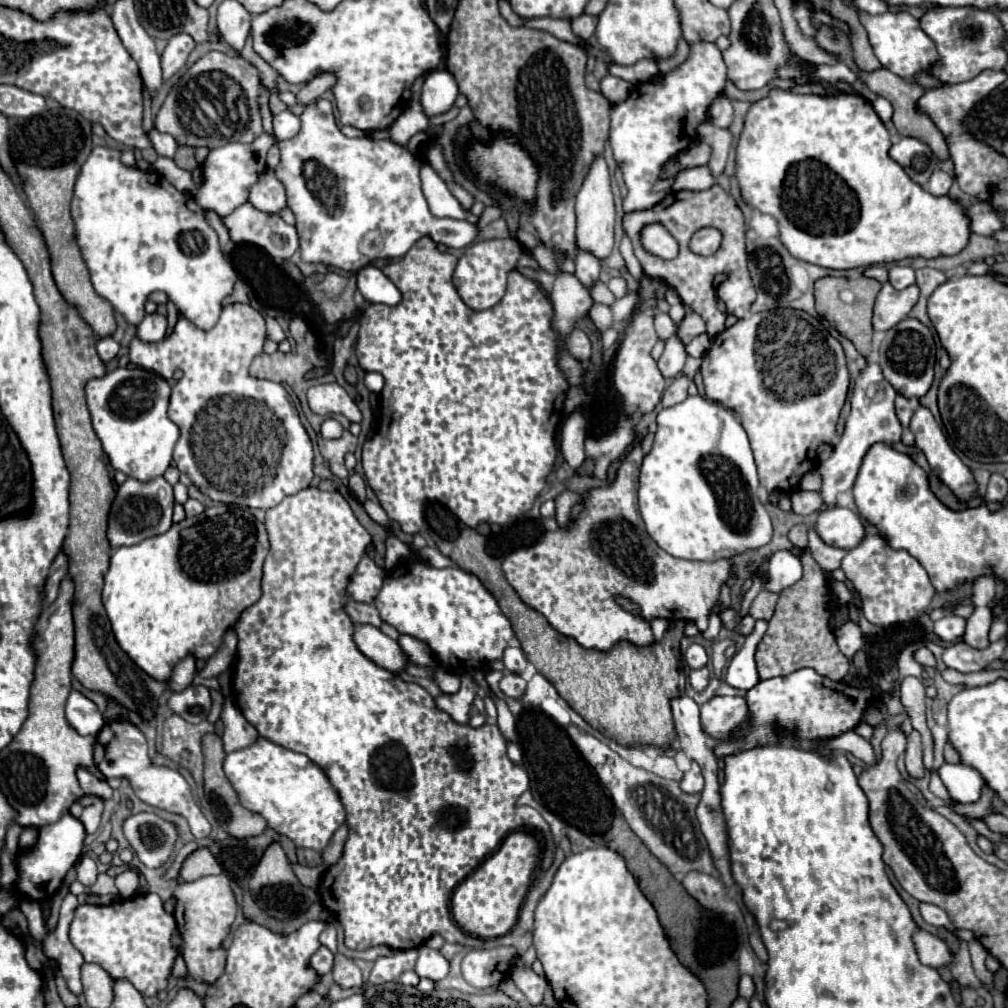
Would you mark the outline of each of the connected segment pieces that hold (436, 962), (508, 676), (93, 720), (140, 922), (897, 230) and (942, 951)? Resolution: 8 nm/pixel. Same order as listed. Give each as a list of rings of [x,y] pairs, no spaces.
[[[424,944],[424,946],[418,948],[418,960],[416,960],[414,970],[420,978],[430,978],[430,980],[438,982],[448,974],[450,964],[438,950]]]
[[[506,672],[504,678],[500,680],[500,688],[506,696],[512,696],[512,698],[520,698],[526,690],[526,682],[520,674],[514,674],[514,672]]]
[[[72,690],[66,700],[66,720],[82,736],[94,736],[104,726],[102,712],[78,690]]]
[[[138,894],[110,906],[90,906],[90,904],[78,906],[74,920],[70,924],[70,940],[86,962],[100,964],[112,978],[128,978],[134,984],[134,988],[144,996],[156,996],[158,990],[166,988],[174,958],[178,956],[176,948],[172,946],[174,928],[176,922],[172,914],[164,910],[158,894]]]
[[[770,88],[770,92],[764,98],[750,104],[750,110],[744,116],[744,128],[742,128],[738,144],[736,144],[736,180],[740,186],[742,198],[750,208],[776,218],[778,228],[780,228],[780,240],[784,242],[788,252],[798,260],[804,260],[804,262],[810,262],[810,264],[816,264],[822,268],[850,270],[850,268],[886,264],[886,262],[916,258],[916,256],[922,256],[922,258],[952,256],[952,254],[958,254],[960,250],[964,250],[968,244],[968,238],[970,238],[970,226],[968,226],[970,222],[964,214],[964,208],[960,204],[956,204],[950,196],[936,198],[936,196],[928,194],[922,186],[912,182],[908,178],[908,174],[904,172],[904,168],[888,156],[890,146],[892,146],[892,142],[890,142],[888,130],[884,128],[882,120],[874,112],[870,100],[866,100],[864,96],[858,96],[852,92],[814,96],[814,94],[794,94],[790,90]]]
[[[918,928],[912,936],[912,942],[914,942],[914,948],[916,948],[918,958],[920,958],[922,964],[932,966],[932,968],[952,964],[952,954],[950,954],[948,946],[938,936]]]

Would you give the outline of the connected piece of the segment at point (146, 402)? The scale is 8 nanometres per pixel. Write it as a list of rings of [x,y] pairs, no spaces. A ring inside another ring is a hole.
[[[114,368],[102,378],[94,378],[86,384],[86,404],[92,426],[114,470],[140,482],[148,482],[166,472],[180,436],[178,426],[166,416],[168,400],[170,384],[144,368]]]

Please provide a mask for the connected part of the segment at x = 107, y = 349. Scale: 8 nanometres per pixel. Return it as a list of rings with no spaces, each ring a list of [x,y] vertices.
[[[102,338],[102,340],[98,340],[96,350],[98,350],[100,360],[106,364],[106,362],[110,362],[110,360],[116,358],[116,354],[120,350],[120,344],[114,338]]]

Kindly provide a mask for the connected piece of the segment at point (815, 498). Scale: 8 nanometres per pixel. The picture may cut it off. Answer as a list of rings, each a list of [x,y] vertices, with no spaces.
[[[794,492],[792,494],[792,510],[800,516],[808,516],[812,512],[822,510],[824,502],[818,492]]]

